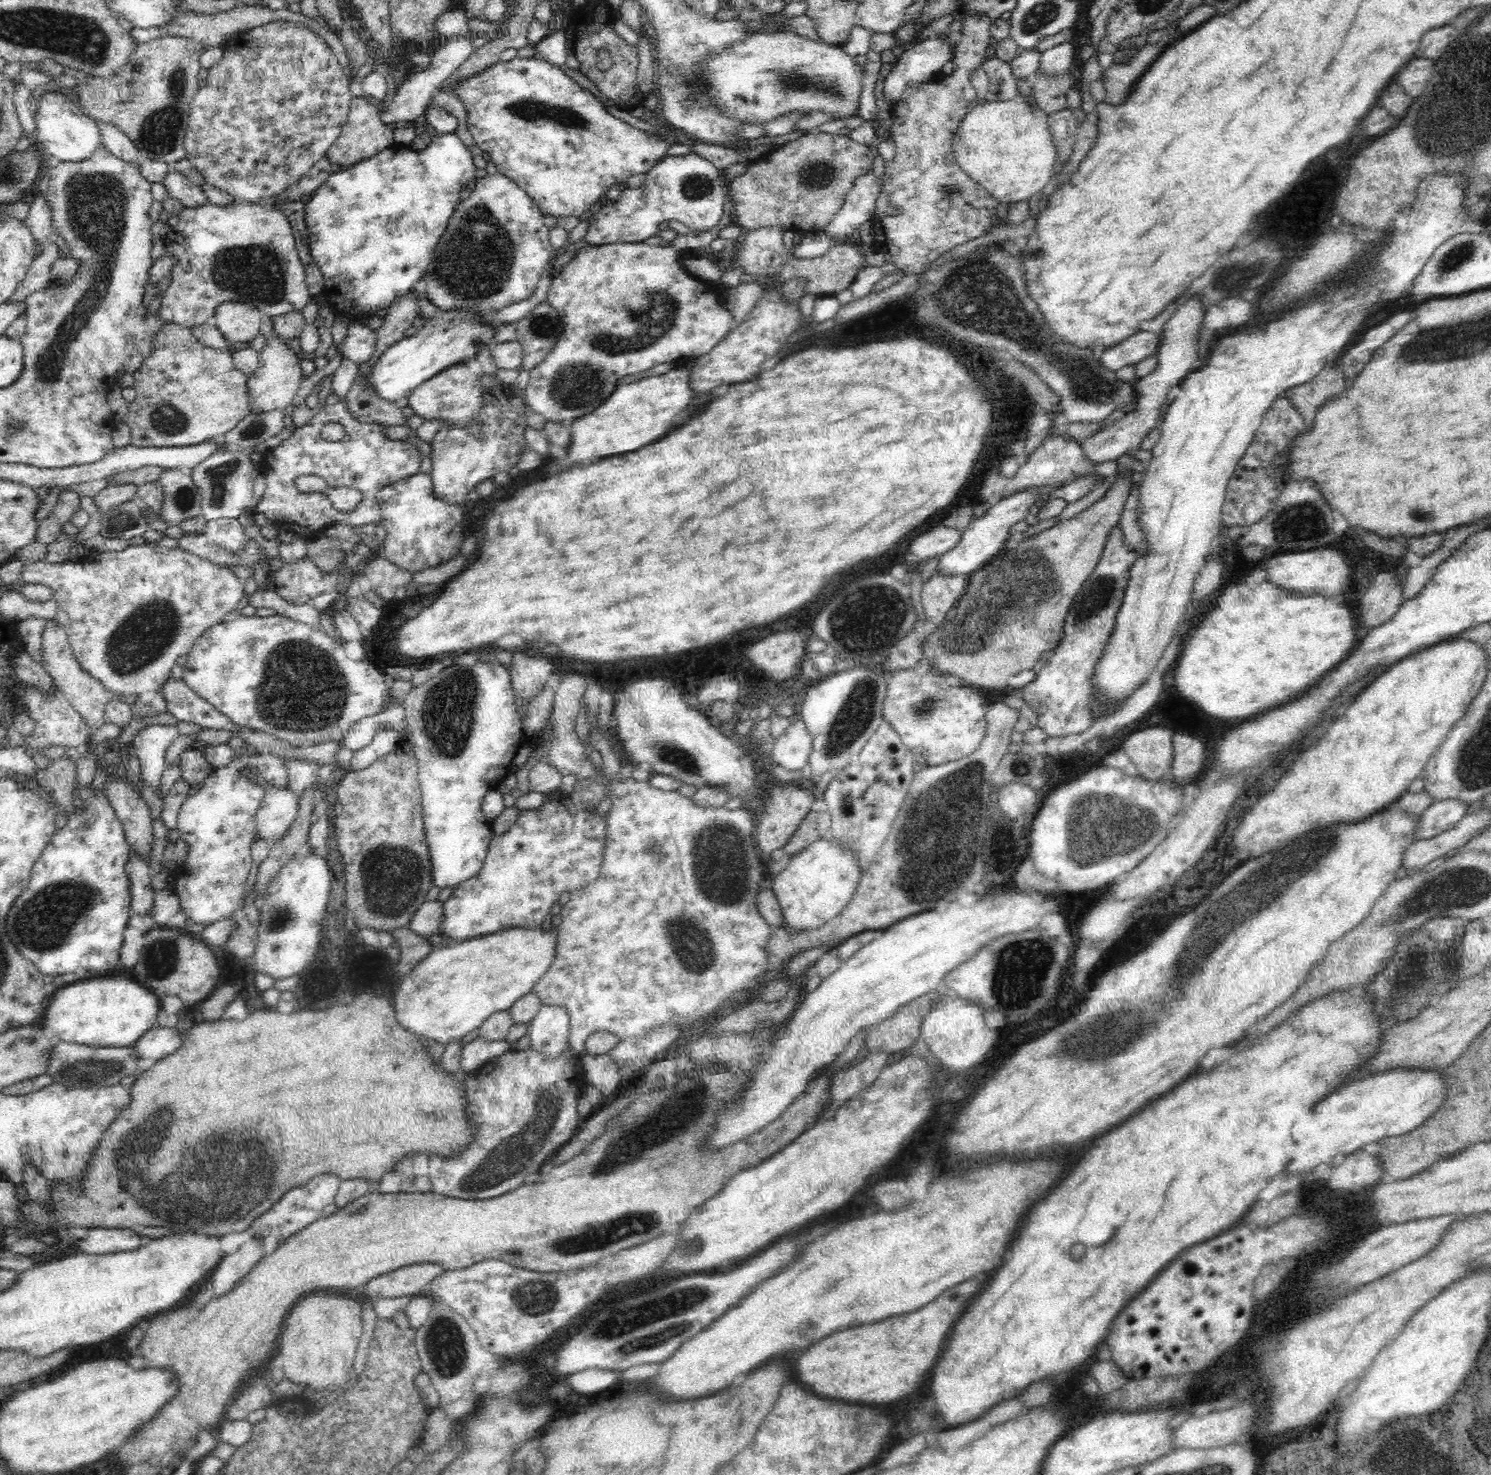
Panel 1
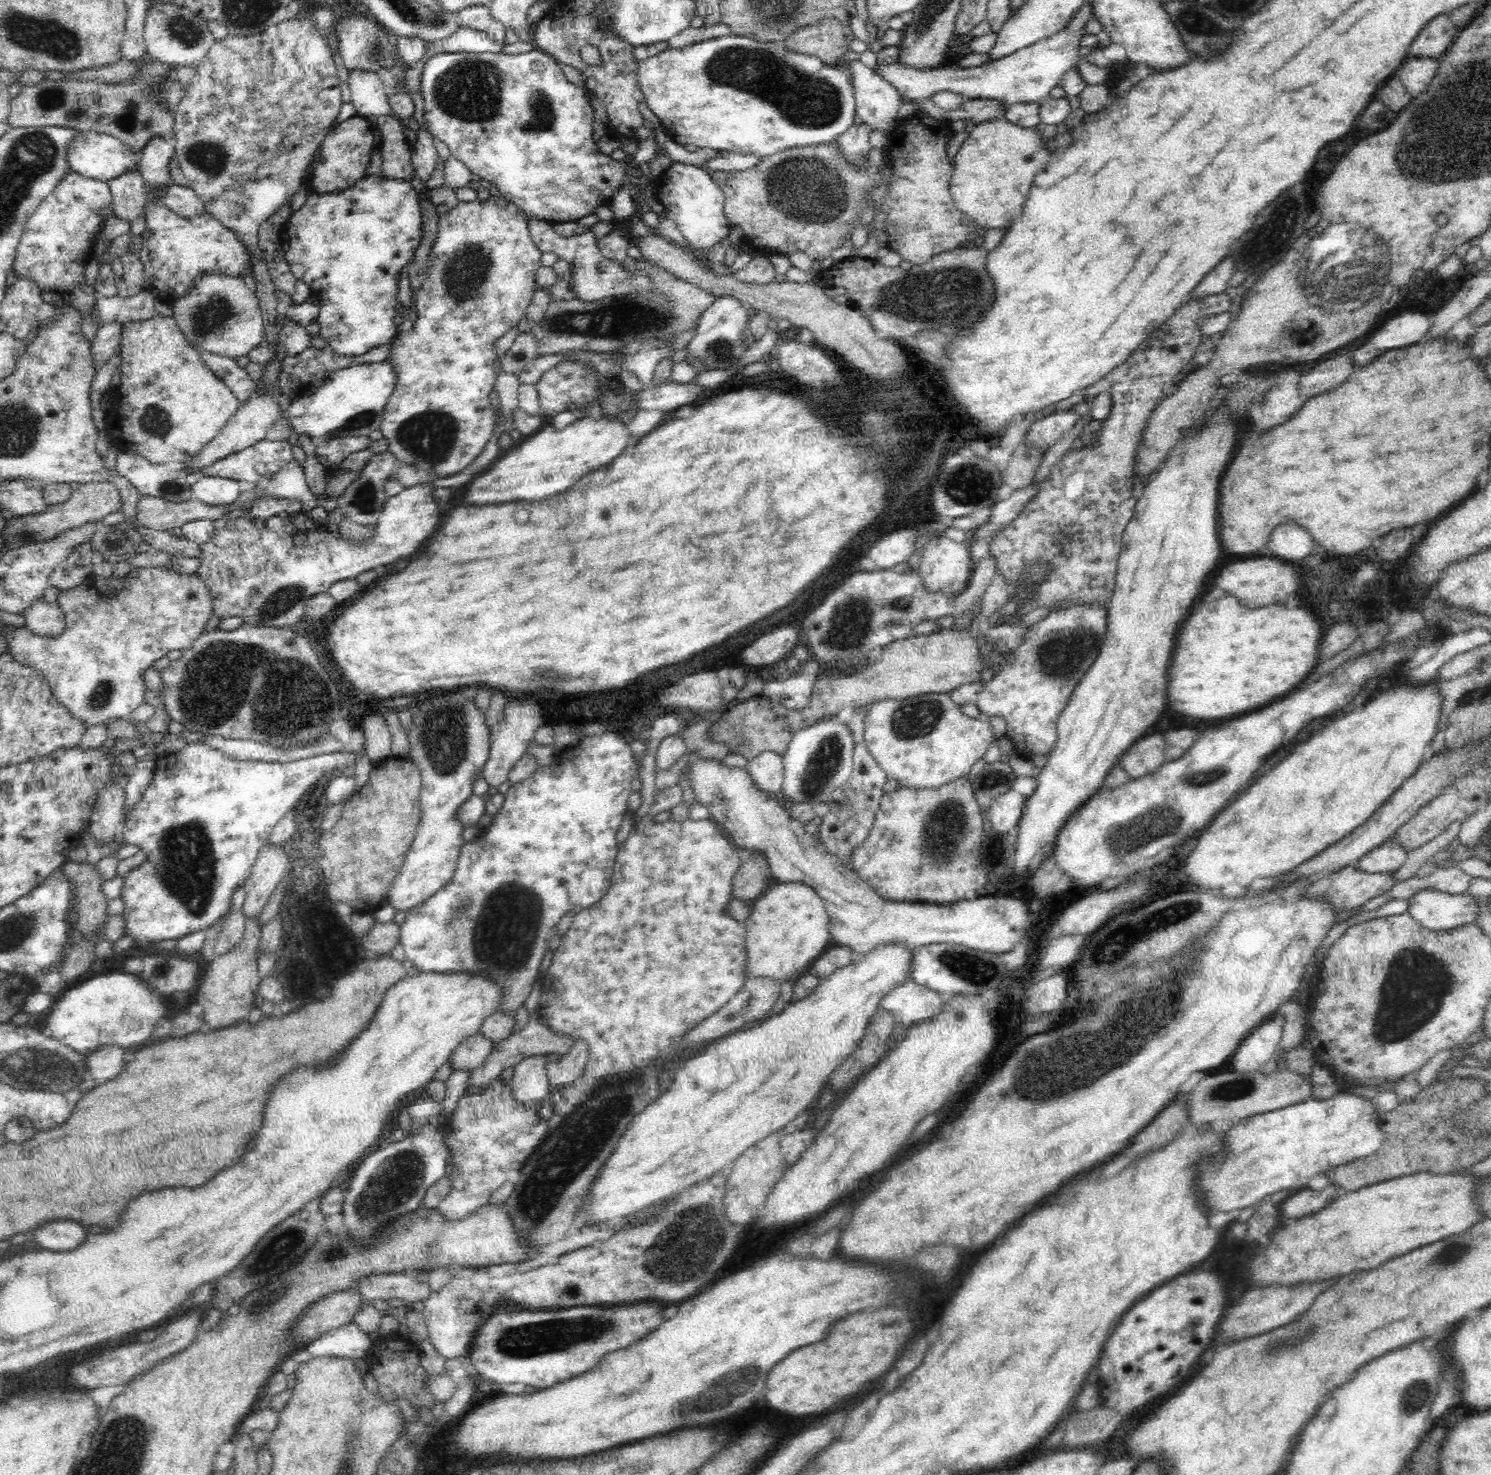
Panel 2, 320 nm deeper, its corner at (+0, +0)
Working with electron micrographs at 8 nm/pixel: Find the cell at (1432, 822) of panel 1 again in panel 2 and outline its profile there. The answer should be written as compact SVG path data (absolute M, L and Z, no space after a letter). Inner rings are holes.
M1391 837L1364 854L1354 867L1364 873L1394 873L1403 865L1407 856L1407 850Z

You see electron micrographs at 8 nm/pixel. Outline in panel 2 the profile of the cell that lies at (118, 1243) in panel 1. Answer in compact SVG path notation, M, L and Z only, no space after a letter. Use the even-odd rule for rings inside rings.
M48 1222L30 1232L30 1244L36 1244L46 1250L66 1252L78 1248L88 1232L76 1222Z

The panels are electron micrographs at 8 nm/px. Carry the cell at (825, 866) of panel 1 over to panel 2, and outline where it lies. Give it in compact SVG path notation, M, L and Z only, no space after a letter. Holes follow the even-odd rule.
M785 883L771 886L754 900L750 916L745 920L747 930L745 947L747 954L746 976L771 978L772 980L790 980L794 974L805 972L815 959L831 946L830 917L826 903L816 891L804 883Z

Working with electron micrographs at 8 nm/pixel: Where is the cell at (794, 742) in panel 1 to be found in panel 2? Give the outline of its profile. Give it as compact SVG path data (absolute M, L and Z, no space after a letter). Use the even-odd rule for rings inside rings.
M762 752L747 762L745 768L750 773L755 788L768 794L778 794L783 783L783 756L775 752Z

